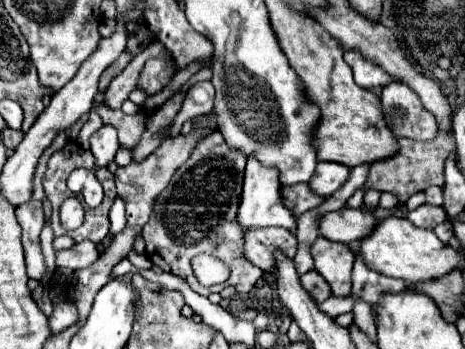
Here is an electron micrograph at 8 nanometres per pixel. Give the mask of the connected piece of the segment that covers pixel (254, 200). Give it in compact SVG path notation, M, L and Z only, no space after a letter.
M249 159L247 167L245 167L245 181L243 181L243 191L241 191L241 203L239 203L239 211L237 211L239 227L243 231L249 231L251 227L279 225L279 227L285 227L291 233L295 233L297 231L295 217L283 205L283 199L281 199L279 191L281 191L281 183L279 183L277 171L275 169L265 169L257 159Z

